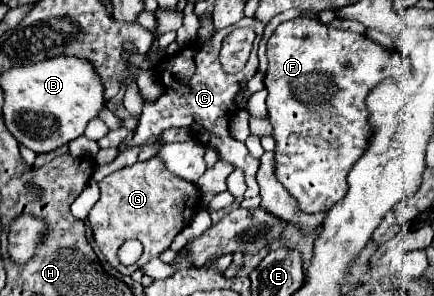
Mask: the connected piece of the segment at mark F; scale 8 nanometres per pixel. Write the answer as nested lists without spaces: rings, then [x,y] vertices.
[[[295,18],[295,20],[279,24],[277,30],[273,32],[273,36],[267,42],[267,56],[269,56],[269,68],[265,72],[265,88],[269,92],[267,112],[269,112],[269,122],[273,126],[273,138],[275,138],[275,178],[281,180],[281,184],[297,200],[297,204],[303,212],[327,212],[333,204],[337,204],[341,198],[345,198],[345,194],[347,194],[347,174],[355,166],[355,162],[365,154],[365,150],[369,148],[371,124],[369,124],[369,112],[367,112],[367,106],[365,106],[365,98],[369,96],[369,92],[381,80],[385,80],[385,78],[403,78],[405,74],[409,74],[409,58],[401,58],[401,54],[397,54],[397,48],[391,48],[391,50],[383,48],[377,42],[373,42],[371,38],[367,38],[365,34],[335,30],[335,28],[329,28],[329,26],[321,24],[315,18]]]

